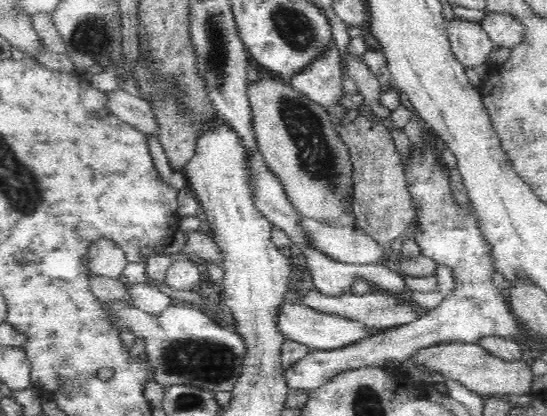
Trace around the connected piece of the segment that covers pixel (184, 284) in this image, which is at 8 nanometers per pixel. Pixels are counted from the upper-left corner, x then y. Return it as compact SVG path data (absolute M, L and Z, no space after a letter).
M178 255L172 259L164 282L177 291L190 290L202 279L201 274L201 268L196 259Z

